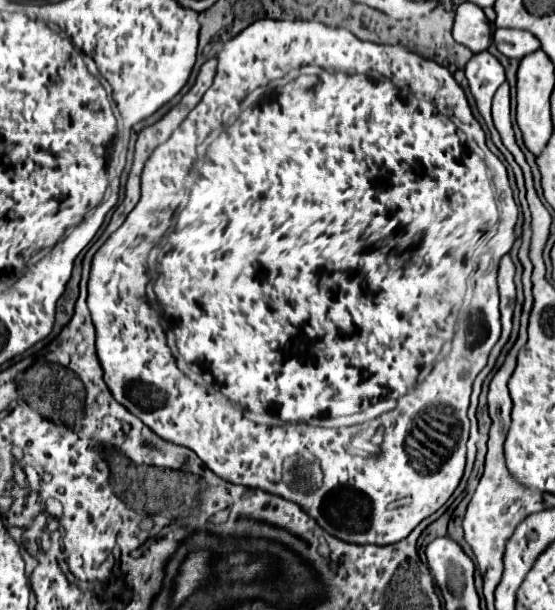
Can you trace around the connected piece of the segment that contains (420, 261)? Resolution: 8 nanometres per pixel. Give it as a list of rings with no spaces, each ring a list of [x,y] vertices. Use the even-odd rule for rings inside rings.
[[[264,18],[264,20],[256,20],[256,22],[254,22],[254,24],[250,24],[250,26],[248,26],[248,28],[246,28],[246,30],[242,30],[242,32],[240,32],[240,34],[238,34],[238,36],[236,36],[236,38],[232,38],[232,40],[228,40],[228,42],[226,42],[226,44],[224,44],[224,48],[222,48],[222,52],[220,52],[220,54],[218,54],[218,74],[216,74],[216,78],[214,78],[214,84],[212,84],[212,86],[210,86],[210,88],[208,88],[208,90],[206,90],[206,94],[204,94],[204,96],[202,96],[202,100],[200,100],[200,102],[198,102],[198,104],[196,104],[196,108],[194,108],[194,110],[192,110],[192,112],[190,112],[190,114],[188,114],[188,118],[186,118],[186,120],[184,120],[184,122],[182,122],[182,124],[180,124],[180,126],[178,126],[178,128],[177,128],[177,129],[176,129],[176,132],[174,132],[174,133],[173,133],[173,134],[172,134],[172,135],[171,135],[171,136],[170,136],[170,138],[169,138],[169,139],[168,139],[168,141],[167,141],[167,142],[165,142],[165,143],[164,143],[164,144],[162,144],[162,145],[160,145],[160,150],[156,150],[156,152],[154,152],[154,154],[152,154],[152,156],[150,156],[150,160],[148,160],[148,162],[146,162],[146,166],[144,166],[144,172],[142,172],[142,198],[140,198],[140,202],[138,202],[138,204],[136,204],[136,208],[134,208],[134,212],[130,212],[130,214],[128,214],[128,218],[126,218],[126,222],[124,222],[124,224],[122,224],[122,226],[120,226],[120,228],[118,228],[118,230],[116,230],[116,232],[114,232],[114,234],[112,234],[112,236],[110,236],[110,238],[108,238],[108,240],[106,240],[106,244],[104,244],[104,246],[102,246],[102,248],[100,248],[100,250],[98,250],[98,252],[96,252],[96,256],[94,256],[94,260],[92,260],[92,272],[90,272],[90,280],[88,280],[88,308],[90,308],[90,312],[92,312],[92,322],[94,322],[94,326],[96,326],[96,350],[98,350],[98,358],[100,358],[100,364],[102,364],[102,368],[104,368],[104,380],[106,380],[106,384],[108,384],[108,388],[110,388],[110,392],[112,392],[112,396],[114,396],[114,398],[116,398],[116,400],[118,400],[118,402],[120,402],[120,404],[124,404],[124,406],[126,406],[126,408],[128,408],[128,410],[130,410],[130,412],[132,412],[132,414],[134,414],[134,416],[138,416],[138,418],[140,418],[140,420],[142,420],[142,422],[144,422],[144,424],[146,424],[146,426],[148,426],[148,428],[150,428],[150,430],[154,430],[154,432],[156,432],[156,434],[158,434],[158,436],[162,436],[162,438],[164,438],[164,440],[170,440],[170,442],[174,442],[174,444],[180,444],[180,446],[186,446],[186,448],[190,448],[190,450],[194,450],[194,452],[196,452],[196,454],[198,454],[198,458],[200,458],[200,460],[202,460],[202,462],[204,462],[204,464],[206,464],[206,466],[208,466],[208,468],[210,468],[210,470],[212,470],[212,472],[214,472],[214,474],[218,474],[218,476],[220,476],[220,478],[224,478],[224,480],[228,480],[228,482],[232,482],[232,484],[240,484],[240,486],[246,486],[246,488],[258,488],[258,490],[264,490],[264,492],[270,492],[270,494],[274,494],[274,496],[280,496],[280,498],[284,498],[284,500],[290,500],[290,502],[294,502],[294,504],[298,504],[298,506],[300,506],[300,508],[302,508],[302,510],[304,510],[304,512],[306,512],[306,514],[308,514],[308,516],[310,516],[310,518],[314,518],[314,520],[316,520],[316,522],[318,522],[318,526],[320,526],[320,528],[324,528],[324,530],[326,530],[326,532],[330,532],[330,534],[332,534],[332,536],[336,536],[336,538],[340,538],[340,540],[346,540],[346,542],[350,542],[350,544],[378,544],[378,546],[388,546],[388,544],[394,544],[394,542],[400,542],[400,540],[404,540],[404,538],[406,538],[406,536],[408,536],[408,534],[410,534],[410,532],[412,532],[412,530],[414,530],[414,528],[416,528],[416,526],[418,526],[418,524],[420,524],[420,522],[422,522],[422,520],[424,520],[424,518],[428,518],[428,516],[430,516],[430,514],[434,514],[434,512],[436,512],[436,510],[438,510],[438,508],[440,508],[440,506],[442,506],[442,504],[444,504],[444,502],[446,502],[446,500],[448,500],[448,498],[450,498],[450,496],[452,496],[452,492],[454,492],[454,490],[456,490],[456,486],[458,486],[458,482],[460,482],[460,478],[462,478],[462,474],[464,474],[464,464],[466,464],[466,440],[468,440],[468,430],[470,430],[470,422],[468,422],[468,418],[466,418],[466,410],[468,410],[468,400],[470,400],[470,390],[472,390],[472,382],[474,382],[474,378],[476,378],[476,376],[478,376],[478,372],[480,372],[480,370],[482,370],[482,368],[484,368],[484,366],[486,366],[486,360],[488,360],[488,354],[490,354],[490,350],[492,350],[492,346],[494,346],[494,344],[496,344],[496,342],[498,342],[498,338],[500,338],[500,312],[498,312],[498,286],[496,286],[496,272],[498,272],[498,262],[500,262],[500,258],[502,258],[502,256],[504,256],[504,254],[508,254],[508,252],[510,252],[510,248],[512,248],[512,247],[513,247],[513,244],[514,244],[514,242],[515,242],[515,240],[516,240],[516,234],[515,234],[515,226],[516,226],[516,222],[517,222],[517,219],[518,219],[518,214],[519,214],[519,210],[518,210],[518,206],[517,206],[517,205],[516,205],[516,202],[515,202],[515,201],[514,201],[514,198],[512,198],[512,190],[510,190],[510,184],[508,184],[508,176],[506,176],[506,170],[504,170],[504,164],[502,164],[502,162],[500,162],[500,159],[499,159],[499,158],[498,158],[498,157],[497,157],[497,156],[496,156],[496,155],[495,155],[495,154],[493,154],[493,153],[492,153],[492,152],[491,152],[491,151],[490,151],[490,149],[489,149],[489,148],[488,148],[488,146],[487,146],[487,145],[486,145],[486,144],[485,144],[485,143],[486,143],[486,135],[485,135],[485,133],[484,133],[484,130],[482,130],[482,126],[480,126],[480,124],[478,124],[478,120],[476,120],[476,118],[474,118],[474,116],[473,116],[473,114],[472,114],[472,110],[471,110],[471,107],[470,107],[470,105],[469,105],[469,103],[468,103],[468,100],[467,100],[467,97],[466,97],[466,95],[465,95],[465,93],[464,93],[464,90],[462,90],[462,88],[460,88],[460,85],[459,85],[459,84],[458,84],[458,82],[456,82],[456,80],[454,80],[454,78],[452,78],[452,74],[450,74],[450,72],[448,72],[448,70],[446,70],[446,68],[444,68],[444,66],[440,66],[440,64],[436,64],[436,62],[434,62],[434,60],[428,60],[428,58],[422,58],[422,56],[420,56],[420,54],[416,54],[416,52],[412,52],[412,50],[406,50],[406,48],[404,48],[404,46],[382,46],[382,44],[372,44],[372,42],[364,42],[364,40],[358,40],[358,38],[354,38],[354,34],[352,34],[352,32],[350,32],[350,30],[346,30],[346,28],[330,28],[330,26],[327,26],[327,24],[320,24],[320,22],[318,22],[318,20],[316,20],[316,18],[314,18],[314,20],[294,20],[294,22],[290,22],[290,20],[270,20],[270,18]],[[308,65],[311,65],[311,66],[312,66],[312,65],[313,65],[313,66],[317,66],[317,67],[320,67],[320,68],[321,68],[321,70],[322,70],[322,71],[321,71],[321,73],[320,73],[320,74],[319,74],[319,75],[304,75],[304,76],[300,76],[300,78],[295,78],[295,71],[297,71],[297,68],[300,68],[300,66],[308,66]],[[278,78],[281,78],[281,85],[282,85],[282,86],[280,86],[280,88],[278,88],[278,90],[276,90],[276,94],[272,94],[272,96],[270,96],[270,98],[264,98],[264,100],[262,100],[262,102],[260,102],[260,106],[252,106],[252,108],[248,108],[248,110],[244,110],[244,112],[242,112],[242,114],[238,114],[238,112],[240,112],[240,110],[242,110],[242,102],[244,102],[244,100],[246,100],[246,96],[248,96],[248,94],[250,94],[250,92],[252,92],[252,90],[256,90],[256,88],[258,88],[258,86],[264,86],[264,84],[270,84],[270,82],[272,82],[272,80],[278,80]],[[352,140],[354,140],[354,152],[342,152],[342,148],[340,148],[340,146],[344,146],[344,148],[346,148],[346,146],[348,146],[348,144],[350,144],[350,142],[352,142]],[[190,172],[192,172],[192,174],[193,174],[193,175],[194,175],[194,176],[196,176],[196,178],[197,178],[197,182],[196,182],[196,186],[194,186],[194,188],[192,188],[192,192],[190,192],[190,202],[188,202],[188,206],[186,206],[186,208],[184,208],[184,210],[182,210],[182,206],[184,206],[184,204],[186,204],[186,196],[188,196],[188,174],[190,174]],[[174,216],[176,216],[176,232],[172,232],[172,234],[170,234],[170,238],[168,238],[168,242],[166,242],[166,244],[164,244],[164,248],[162,248],[162,254],[160,254],[160,278],[158,278],[158,282],[156,282],[156,284],[154,284],[154,292],[156,292],[156,294],[158,294],[158,298],[160,298],[160,304],[162,304],[162,308],[164,308],[164,314],[166,314],[166,316],[168,316],[168,318],[170,318],[170,320],[172,320],[172,330],[174,330],[174,334],[176,334],[176,344],[178,344],[178,350],[180,350],[180,356],[182,356],[182,358],[184,358],[184,360],[186,360],[186,362],[188,362],[188,366],[190,366],[190,368],[192,368],[192,370],[196,370],[196,372],[202,372],[202,374],[204,374],[204,376],[206,376],[206,380],[208,380],[208,378],[210,378],[210,384],[214,384],[214,386],[218,386],[218,390],[220,390],[220,394],[212,394],[212,392],[210,392],[210,388],[206,388],[206,386],[198,386],[198,384],[194,384],[194,382],[192,382],[192,380],[188,380],[188,378],[186,378],[186,376],[184,376],[184,374],[182,374],[182,372],[180,372],[180,370],[178,370],[178,366],[176,366],[176,358],[174,358],[174,354],[172,354],[172,352],[168,352],[168,344],[166,344],[166,334],[164,334],[164,328],[162,328],[162,324],[160,324],[160,316],[158,316],[158,312],[156,312],[156,310],[152,310],[152,308],[150,308],[150,304],[148,304],[148,300],[146,300],[146,284],[148,284],[148,268],[146,268],[146,256],[148,256],[148,252],[150,252],[150,250],[151,250],[151,249],[152,249],[152,247],[153,247],[153,245],[155,245],[155,244],[156,244],[156,243],[158,243],[158,242],[159,242],[159,241],[160,241],[160,240],[162,240],[162,238],[164,238],[164,236],[166,236],[166,233],[168,233],[168,232],[170,232],[170,231],[172,231],[172,230],[174,230]],[[394,232],[398,232],[398,236],[396,236],[396,238],[392,238],[392,234],[394,234]],[[458,296],[464,296],[464,300],[462,300],[462,304],[460,304],[460,310],[458,310],[458,322],[456,322],[456,324],[454,324],[454,340],[448,340],[448,342],[444,342],[444,346],[442,346],[442,340],[444,340],[444,338],[442,338],[442,334],[440,334],[440,332],[438,332],[438,334],[436,334],[436,332],[434,332],[434,328],[432,328],[432,326],[434,326],[434,324],[432,324],[432,322],[440,322],[440,324],[436,324],[436,326],[442,326],[442,322],[444,322],[444,320],[448,320],[448,316],[446,316],[446,314],[444,314],[444,304],[446,304],[446,306],[458,306]],[[386,396],[388,396],[388,398],[400,398],[400,396],[401,396],[401,400],[400,400],[400,402],[398,402],[398,401],[396,401],[396,400],[395,400],[395,399],[387,399],[387,400],[379,400],[379,401],[378,401],[378,402],[375,402],[375,403],[373,403],[373,404],[372,404],[372,398],[386,398]],[[238,406],[242,406],[242,408],[248,408],[248,410],[252,410],[252,412],[260,412],[260,414],[264,414],[264,412],[272,412],[272,410],[274,410],[274,412],[278,412],[278,410],[280,410],[280,412],[278,412],[278,414],[280,414],[280,416],[284,416],[284,418],[282,418],[282,422],[286,422],[286,424],[284,424],[284,426],[262,426],[262,424],[254,424],[254,422],[250,422],[250,420],[248,420],[248,418],[244,418],[244,416],[242,416],[242,410],[238,410]],[[360,408],[365,408],[365,409],[363,409],[363,410],[382,410],[382,409],[385,409],[385,411],[387,411],[387,412],[386,412],[386,424],[384,424],[384,428],[386,428],[386,432],[384,432],[384,442],[386,442],[386,450],[384,450],[384,456],[382,456],[382,458],[370,458],[370,456],[366,456],[366,454],[370,454],[370,452],[368,452],[368,448],[362,448],[362,446],[366,446],[366,444],[368,444],[368,438],[370,438],[370,436],[372,436],[372,430],[370,430],[370,428],[368,428],[368,430],[364,430],[364,434],[340,434],[340,430],[336,430],[336,428],[340,428],[340,427],[346,427],[346,426],[355,426],[355,425],[362,425],[362,424],[364,424],[364,423],[365,423],[365,422],[364,422],[364,421],[363,421],[363,410],[361,410],[361,411],[360,411],[360,412],[358,412],[358,410],[360,410]],[[314,416],[323,416],[323,417],[322,417],[322,418],[321,418],[321,417],[319,417],[319,418],[318,418],[318,419],[316,419],[316,422],[315,422],[315,423],[316,423],[316,425],[319,425],[319,426],[323,426],[323,427],[325,427],[325,426],[327,426],[327,427],[334,427],[334,428],[330,428],[330,430],[324,430],[324,428],[318,428],[318,426],[313,426],[313,418],[314,418]],[[388,426],[394,426],[394,428],[396,428],[396,426],[406,426],[406,438],[404,438],[404,430],[402,430],[402,432],[400,432],[400,430],[396,430],[396,432],[390,432],[390,430],[388,430]],[[302,454],[304,454],[304,468],[296,468],[296,462],[294,462],[294,464],[290,464],[290,466],[292,466],[292,468],[290,468],[290,488],[286,488],[286,482],[284,482],[284,480],[282,480],[282,476],[284,476],[284,474],[282,474],[282,466],[284,466],[284,460],[286,460],[286,458],[296,458],[296,456],[300,456],[300,458],[302,458]],[[314,462],[318,462],[318,466],[320,466],[320,470],[322,470],[322,486],[320,486],[320,488],[318,488],[318,490],[316,490],[316,488],[302,488],[302,486],[316,486],[316,480],[314,480],[314,472],[312,472],[312,470],[316,470],[316,464],[314,464]]]

